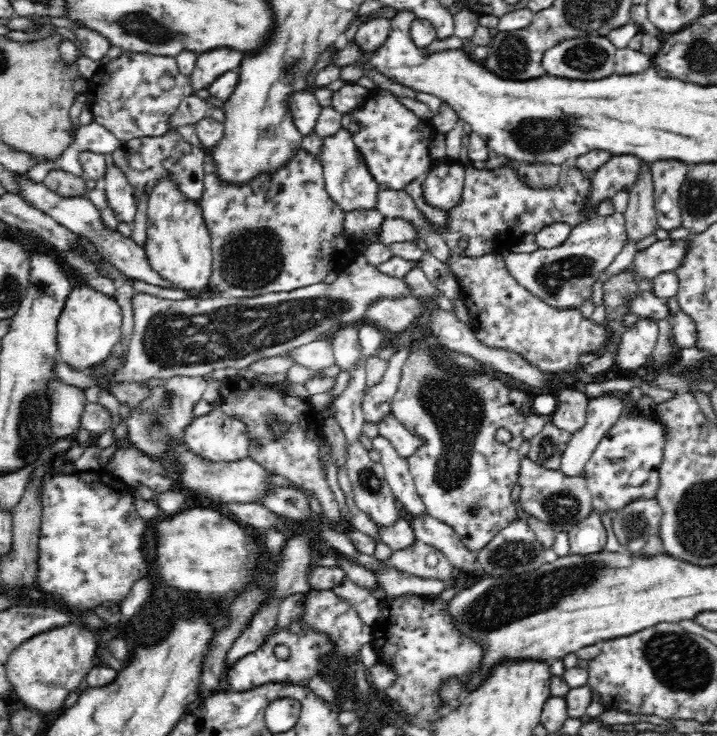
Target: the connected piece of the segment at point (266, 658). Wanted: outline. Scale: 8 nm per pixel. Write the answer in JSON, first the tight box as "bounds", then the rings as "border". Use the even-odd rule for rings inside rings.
{"bounds":[225,616,334,693],"border":[[[300,616],[286,628],[270,635],[256,652],[240,658],[240,661],[232,666],[232,670],[225,673],[225,679],[227,679],[234,693],[246,693],[247,690],[258,689],[259,686],[274,682],[290,682],[300,686],[307,686],[308,680],[319,675],[320,662],[333,653],[334,645],[332,645],[332,641],[324,637],[324,635],[312,631],[301,620]],[[278,644],[282,644],[282,646],[286,646],[290,650],[290,656],[286,660],[280,660],[274,654],[274,648]]]}

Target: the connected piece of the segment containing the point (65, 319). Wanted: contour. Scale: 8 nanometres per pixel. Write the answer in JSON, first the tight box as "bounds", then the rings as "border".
{"bounds":[57,284,122,370],"border":[[[88,284],[74,285],[57,322],[57,345],[61,360],[74,370],[100,366],[120,340],[122,325],[122,311],[116,298],[99,293]]]}

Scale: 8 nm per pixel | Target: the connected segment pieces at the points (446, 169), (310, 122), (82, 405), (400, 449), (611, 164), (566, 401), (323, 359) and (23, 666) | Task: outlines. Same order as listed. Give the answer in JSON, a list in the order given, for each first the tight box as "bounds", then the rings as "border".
[{"bounds":[421,159,467,212],"border":[[[442,159],[433,162],[422,177],[421,190],[424,201],[437,209],[448,212],[462,202],[467,165]]]},{"bounds":[289,91,323,138],"border":[[[313,91],[292,94],[292,97],[289,98],[289,106],[292,117],[294,117],[296,129],[305,138],[314,134],[323,106],[316,101]]]},{"bounds":[49,379,89,438],"border":[[[54,379],[49,384],[51,392],[50,424],[53,438],[66,438],[81,429],[81,416],[89,403],[84,390]]]},{"bounds":[378,412,421,458],"border":[[[388,412],[380,422],[378,422],[379,434],[387,438],[396,452],[404,458],[408,458],[417,447],[421,445],[421,441],[393,415]]]},{"bounds":[580,154,642,218],"border":[[[618,154],[591,172],[589,192],[580,213],[586,218],[596,216],[600,202],[612,199],[621,189],[629,190],[637,180],[640,164],[642,161],[633,154]]]},{"bounds":[552,387,590,434],"border":[[[569,387],[558,390],[558,404],[552,412],[552,424],[574,434],[584,426],[587,416],[587,404],[590,398],[586,393]]]},{"bounds":[288,337,335,370],"border":[[[331,337],[321,338],[304,344],[298,348],[293,348],[288,352],[293,356],[294,362],[300,366],[306,366],[310,370],[324,370],[335,364],[335,354],[333,351],[333,339]]]},{"bounds":[5,623,97,714],"border":[[[72,623],[29,638],[16,647],[5,663],[6,677],[11,692],[33,711],[50,714],[58,710],[70,692],[79,692],[84,687],[88,670],[96,666],[97,635],[95,629]]]}]

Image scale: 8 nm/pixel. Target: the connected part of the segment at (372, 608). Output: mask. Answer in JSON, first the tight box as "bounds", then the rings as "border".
{"bounds":[331,579,381,626],"border":[[[347,579],[331,590],[354,608],[364,624],[372,626],[380,617],[381,602],[376,600],[368,589],[356,586],[354,582]]]}

